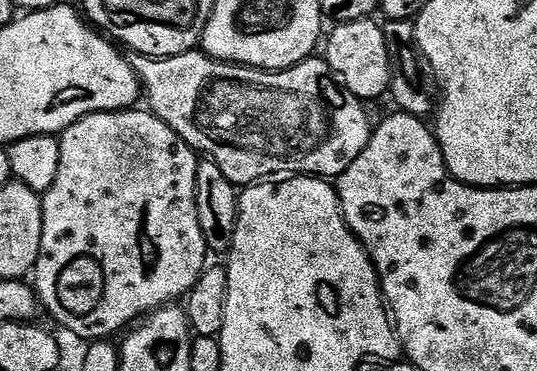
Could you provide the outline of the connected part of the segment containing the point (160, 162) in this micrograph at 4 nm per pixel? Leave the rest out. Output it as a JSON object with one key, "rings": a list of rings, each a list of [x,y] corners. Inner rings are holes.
{"rings":[[[137,111],[91,114],[72,124],[66,132],[61,133],[59,137],[61,142],[59,175],[55,178],[55,186],[51,186],[51,190],[44,193],[41,201],[43,238],[41,239],[41,253],[35,269],[35,277],[37,276],[35,296],[40,307],[42,304],[67,331],[74,332],[79,339],[85,340],[84,342],[113,338],[120,328],[128,329],[130,325],[148,316],[150,312],[188,297],[189,291],[195,286],[195,282],[207,267],[207,261],[205,261],[207,249],[203,238],[203,226],[199,226],[199,210],[197,209],[198,153],[193,151],[193,147],[186,140],[179,138],[179,134],[175,134],[175,130],[171,130],[171,126],[167,126],[152,112]]]}

